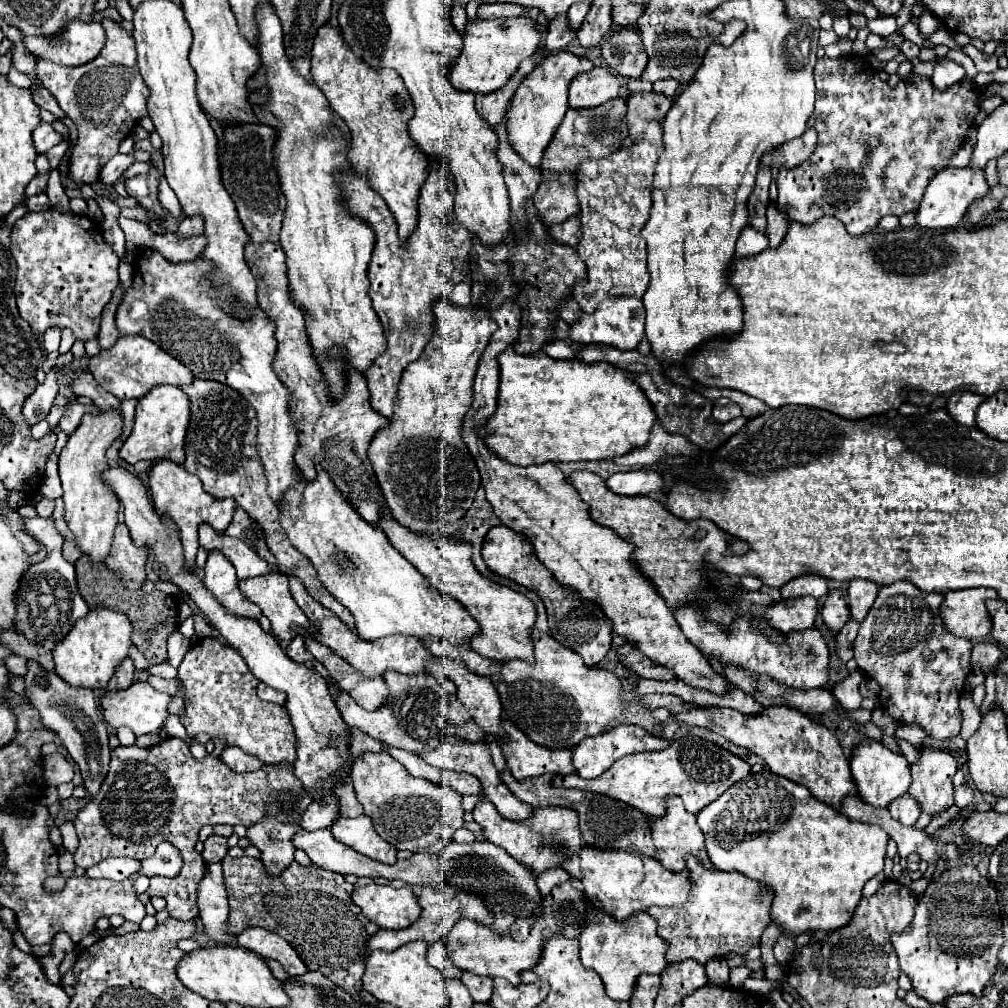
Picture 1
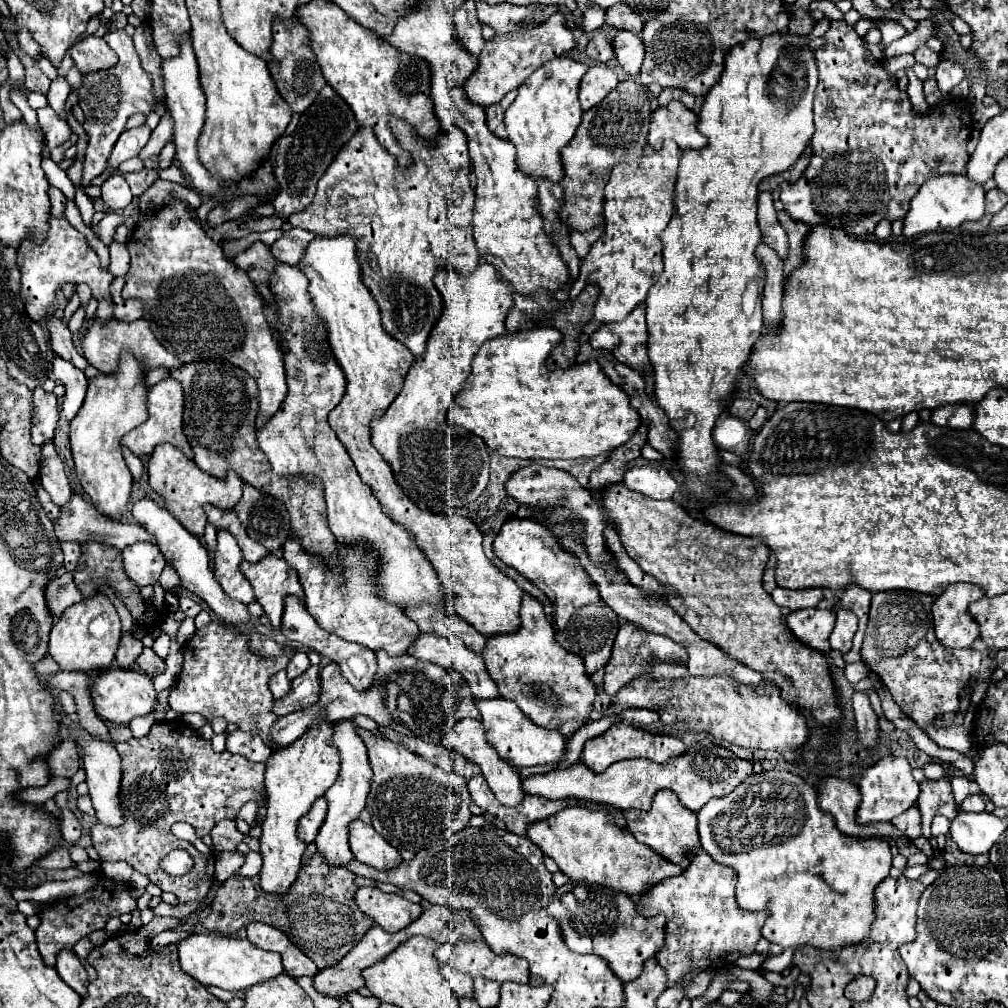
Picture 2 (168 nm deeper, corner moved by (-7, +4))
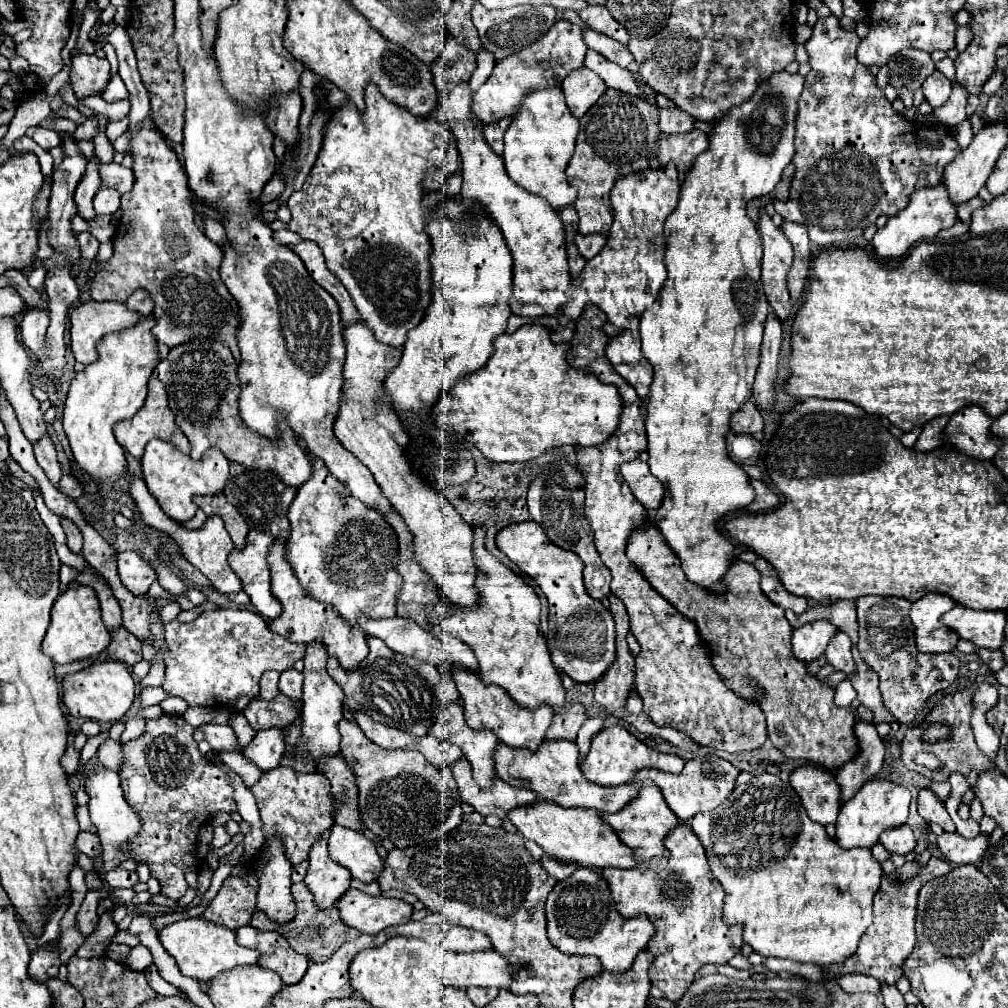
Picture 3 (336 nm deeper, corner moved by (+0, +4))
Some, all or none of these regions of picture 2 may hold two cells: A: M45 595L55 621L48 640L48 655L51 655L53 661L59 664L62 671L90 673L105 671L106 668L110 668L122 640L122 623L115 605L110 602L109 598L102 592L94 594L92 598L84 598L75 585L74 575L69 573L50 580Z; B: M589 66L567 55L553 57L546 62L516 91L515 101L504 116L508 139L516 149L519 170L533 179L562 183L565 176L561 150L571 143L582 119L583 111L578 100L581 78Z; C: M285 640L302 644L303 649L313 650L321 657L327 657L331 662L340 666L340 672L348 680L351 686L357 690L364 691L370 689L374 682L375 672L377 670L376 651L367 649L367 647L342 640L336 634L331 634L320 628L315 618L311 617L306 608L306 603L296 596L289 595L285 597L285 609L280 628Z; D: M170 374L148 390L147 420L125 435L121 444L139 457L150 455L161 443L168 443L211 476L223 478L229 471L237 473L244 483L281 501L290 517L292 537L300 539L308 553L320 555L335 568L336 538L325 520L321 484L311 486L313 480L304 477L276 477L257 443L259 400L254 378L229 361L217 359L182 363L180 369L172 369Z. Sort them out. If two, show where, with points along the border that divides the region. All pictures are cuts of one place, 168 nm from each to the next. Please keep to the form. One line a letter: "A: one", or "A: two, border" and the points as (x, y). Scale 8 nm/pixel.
A: two, border (84, 599), (70, 605), (55, 621)
B: one
C: one
D: two, border (170, 377), (173, 377), (182, 388), (182, 428), (193, 452), (192, 459)

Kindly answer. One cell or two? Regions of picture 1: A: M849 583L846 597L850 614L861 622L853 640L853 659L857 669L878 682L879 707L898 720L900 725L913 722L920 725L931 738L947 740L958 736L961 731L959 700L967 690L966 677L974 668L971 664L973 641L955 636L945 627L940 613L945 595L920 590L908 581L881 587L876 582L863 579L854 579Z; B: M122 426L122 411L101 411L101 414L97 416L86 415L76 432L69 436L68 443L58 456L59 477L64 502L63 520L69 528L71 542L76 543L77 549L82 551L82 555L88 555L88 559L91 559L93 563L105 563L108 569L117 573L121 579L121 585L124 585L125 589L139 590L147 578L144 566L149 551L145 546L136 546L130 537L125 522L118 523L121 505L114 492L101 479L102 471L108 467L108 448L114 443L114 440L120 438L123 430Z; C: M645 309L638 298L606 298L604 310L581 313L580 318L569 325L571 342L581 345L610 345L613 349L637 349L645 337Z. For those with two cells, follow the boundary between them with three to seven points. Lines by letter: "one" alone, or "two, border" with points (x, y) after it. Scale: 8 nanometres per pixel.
A: two, border (880, 587), (871, 605), (862, 622)
B: two, border (118, 523), (112, 534), (110, 547), (104, 559), (105, 562)
C: one

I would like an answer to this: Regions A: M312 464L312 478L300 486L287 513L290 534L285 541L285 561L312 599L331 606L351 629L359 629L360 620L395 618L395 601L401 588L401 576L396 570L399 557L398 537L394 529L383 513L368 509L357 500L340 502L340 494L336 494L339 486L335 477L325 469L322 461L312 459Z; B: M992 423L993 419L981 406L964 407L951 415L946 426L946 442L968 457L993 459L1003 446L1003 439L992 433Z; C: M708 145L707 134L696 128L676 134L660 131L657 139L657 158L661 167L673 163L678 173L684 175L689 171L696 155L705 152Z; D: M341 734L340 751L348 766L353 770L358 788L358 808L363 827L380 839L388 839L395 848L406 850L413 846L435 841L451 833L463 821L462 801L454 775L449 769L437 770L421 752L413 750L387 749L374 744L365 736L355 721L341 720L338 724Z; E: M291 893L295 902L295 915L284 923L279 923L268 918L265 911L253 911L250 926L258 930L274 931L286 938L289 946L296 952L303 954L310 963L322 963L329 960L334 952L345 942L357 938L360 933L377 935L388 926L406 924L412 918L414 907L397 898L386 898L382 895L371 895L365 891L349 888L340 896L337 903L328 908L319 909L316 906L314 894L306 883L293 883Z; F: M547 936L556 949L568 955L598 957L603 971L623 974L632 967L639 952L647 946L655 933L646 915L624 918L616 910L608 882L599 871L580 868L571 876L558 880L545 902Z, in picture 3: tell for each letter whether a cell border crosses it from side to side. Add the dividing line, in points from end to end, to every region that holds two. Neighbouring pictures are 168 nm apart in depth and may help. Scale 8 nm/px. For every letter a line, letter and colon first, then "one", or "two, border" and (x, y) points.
A: one
B: one
C: one
D: one
E: two, border (336, 904), (339, 917), (360, 932)
F: one

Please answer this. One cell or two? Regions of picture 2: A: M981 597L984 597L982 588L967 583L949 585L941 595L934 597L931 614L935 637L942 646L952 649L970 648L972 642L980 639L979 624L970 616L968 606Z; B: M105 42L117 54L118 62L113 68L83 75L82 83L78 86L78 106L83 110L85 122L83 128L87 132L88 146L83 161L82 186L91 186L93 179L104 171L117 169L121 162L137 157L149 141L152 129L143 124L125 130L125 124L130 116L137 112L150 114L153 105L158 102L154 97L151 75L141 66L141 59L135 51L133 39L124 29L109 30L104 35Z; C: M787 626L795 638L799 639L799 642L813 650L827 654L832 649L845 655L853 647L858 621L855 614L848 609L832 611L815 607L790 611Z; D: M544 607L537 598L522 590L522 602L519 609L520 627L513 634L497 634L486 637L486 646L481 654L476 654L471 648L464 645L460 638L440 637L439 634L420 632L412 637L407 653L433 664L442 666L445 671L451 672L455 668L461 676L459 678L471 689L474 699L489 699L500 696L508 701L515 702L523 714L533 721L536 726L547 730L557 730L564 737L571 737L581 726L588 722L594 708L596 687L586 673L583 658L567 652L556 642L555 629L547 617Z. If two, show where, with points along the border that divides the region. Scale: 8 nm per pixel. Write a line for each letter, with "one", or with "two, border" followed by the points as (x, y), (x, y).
A: one
B: two, border (125, 130), (117, 138), (110, 151), (106, 170)
C: two, border (836, 611), (834, 624), (828, 636), (831, 648)
D: two, border (481, 654), (483, 665), (500, 695)

